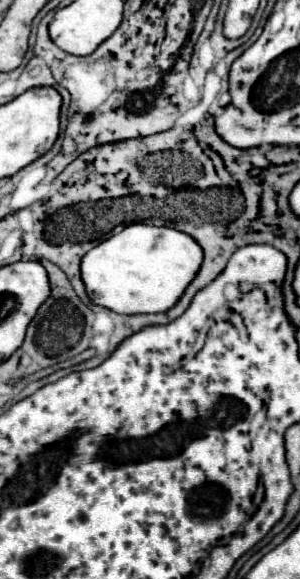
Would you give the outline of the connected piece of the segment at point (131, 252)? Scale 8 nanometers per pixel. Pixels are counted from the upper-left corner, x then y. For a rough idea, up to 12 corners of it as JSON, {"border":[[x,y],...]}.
{"border":[[135,223],[83,257],[95,305],[163,313],[203,249],[187,233]]}

